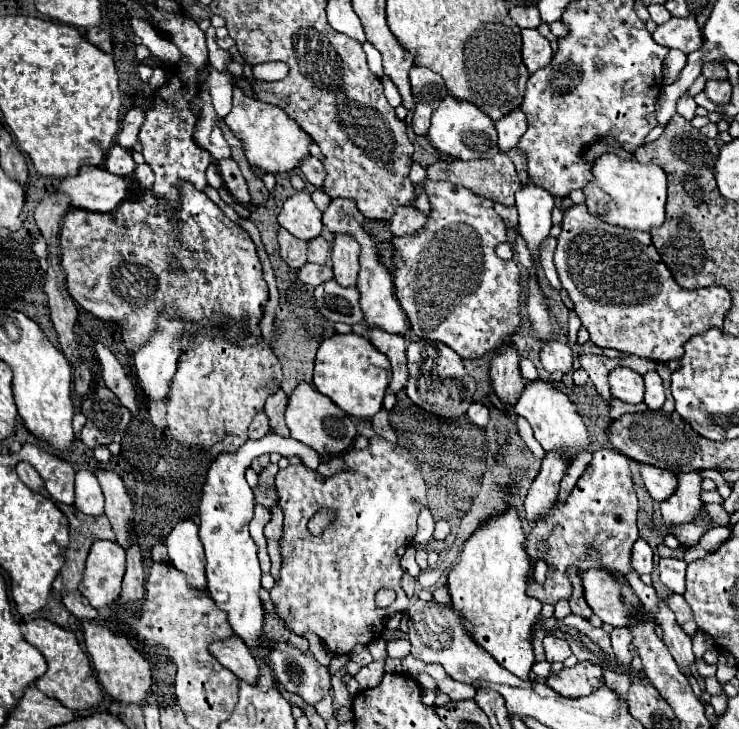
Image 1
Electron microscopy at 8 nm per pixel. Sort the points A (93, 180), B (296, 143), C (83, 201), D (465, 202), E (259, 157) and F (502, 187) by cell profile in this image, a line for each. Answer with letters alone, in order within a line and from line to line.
A C
B E
D
F

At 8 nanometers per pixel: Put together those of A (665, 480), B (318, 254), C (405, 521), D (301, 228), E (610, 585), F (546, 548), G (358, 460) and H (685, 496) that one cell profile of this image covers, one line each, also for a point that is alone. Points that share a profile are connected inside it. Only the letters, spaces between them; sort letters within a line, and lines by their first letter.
A
B
C G
D
E
F
H

